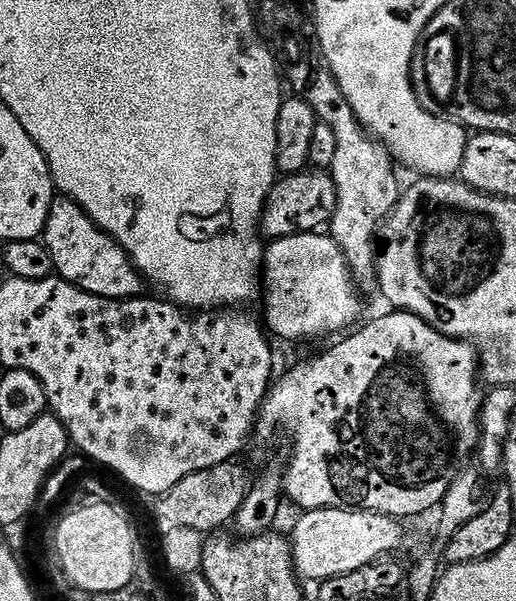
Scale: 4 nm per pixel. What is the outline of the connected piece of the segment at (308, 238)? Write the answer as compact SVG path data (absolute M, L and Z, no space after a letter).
M321 231L295 233L270 240L264 246L263 321L268 332L278 333L283 341L317 337L327 331L333 333L358 322L361 309L357 306L357 284L343 251L332 236L325 235Z

